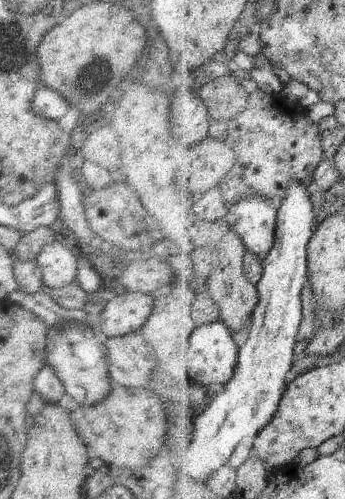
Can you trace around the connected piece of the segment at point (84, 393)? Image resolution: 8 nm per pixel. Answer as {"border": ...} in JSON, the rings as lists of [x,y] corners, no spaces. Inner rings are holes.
{"border":[[[73,323],[64,329],[52,330],[47,340],[45,362],[54,369],[68,396],[71,396],[80,406],[98,404],[112,390],[108,372],[107,348],[105,344],[100,344],[94,335],[94,328],[84,323]]]}

